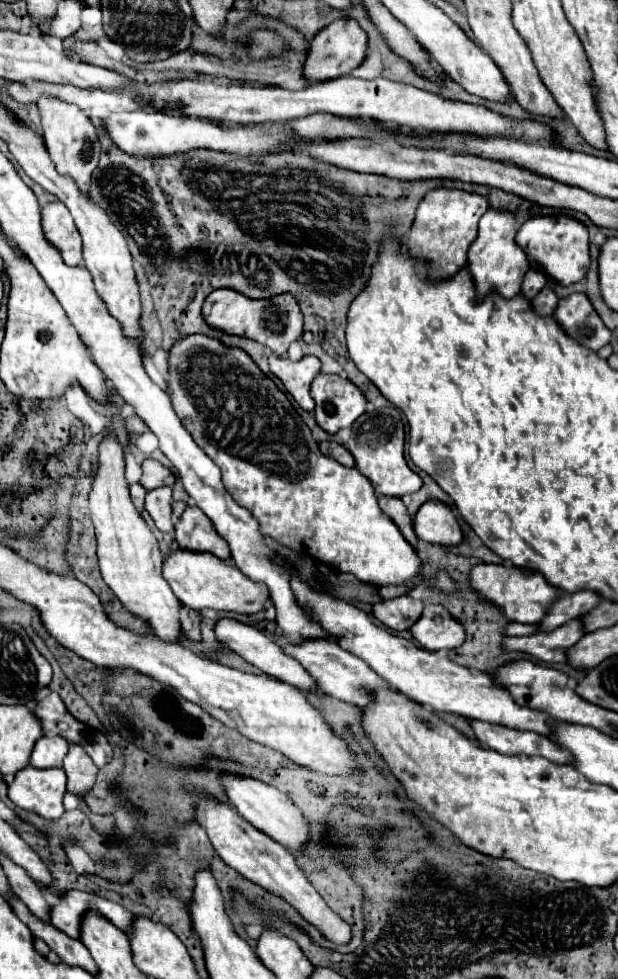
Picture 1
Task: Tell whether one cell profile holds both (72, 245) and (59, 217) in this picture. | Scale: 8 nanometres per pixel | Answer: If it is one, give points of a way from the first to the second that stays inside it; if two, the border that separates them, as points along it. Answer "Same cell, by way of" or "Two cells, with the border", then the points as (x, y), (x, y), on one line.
Same cell, by way of (61, 232)

